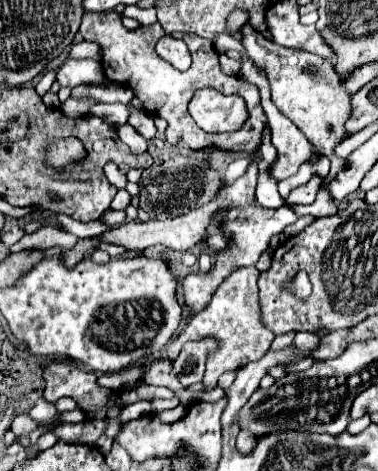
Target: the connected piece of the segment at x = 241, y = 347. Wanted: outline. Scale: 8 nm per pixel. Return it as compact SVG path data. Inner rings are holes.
M255 266L242 267L234 271L219 286L212 302L208 304L208 310L204 310L204 314L196 314L196 318L192 318L188 322L186 330L182 330L166 348L166 354L172 360L178 354L178 342L186 344L190 340L198 342L202 338L218 340L218 350L208 354L203 378L205 391L217 387L220 374L224 374L226 370L238 370L238 368L246 366L248 362L260 360L268 352L268 348L274 340L274 332L268 330L260 318L260 300L258 300L258 286L256 286L259 276L260 272Z

